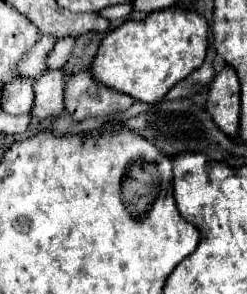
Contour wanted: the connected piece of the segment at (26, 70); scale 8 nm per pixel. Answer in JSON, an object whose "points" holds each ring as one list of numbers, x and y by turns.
{"points":[[42,36,34,48,30,48,24,58,18,62,16,66,16,72,20,72,22,76,28,76,28,78,36,78,40,76,42,72,46,72,46,56,48,52,54,48,54,40,50,40,50,36]]}

